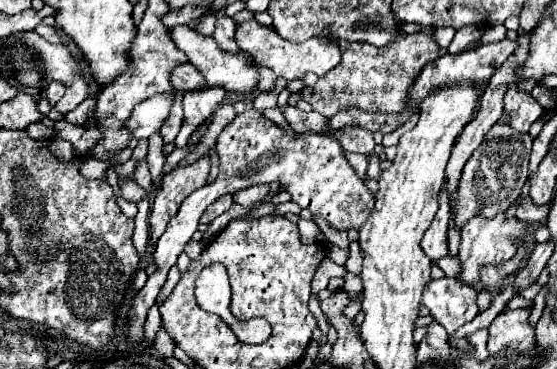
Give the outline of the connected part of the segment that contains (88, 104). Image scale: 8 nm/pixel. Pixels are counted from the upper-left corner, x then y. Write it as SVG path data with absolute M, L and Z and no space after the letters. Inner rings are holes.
M99 91L96 92L96 96L87 98L76 109L67 113L65 115L65 120L75 125L82 125L87 119L91 119L93 113L95 113L97 93L99 93Z

